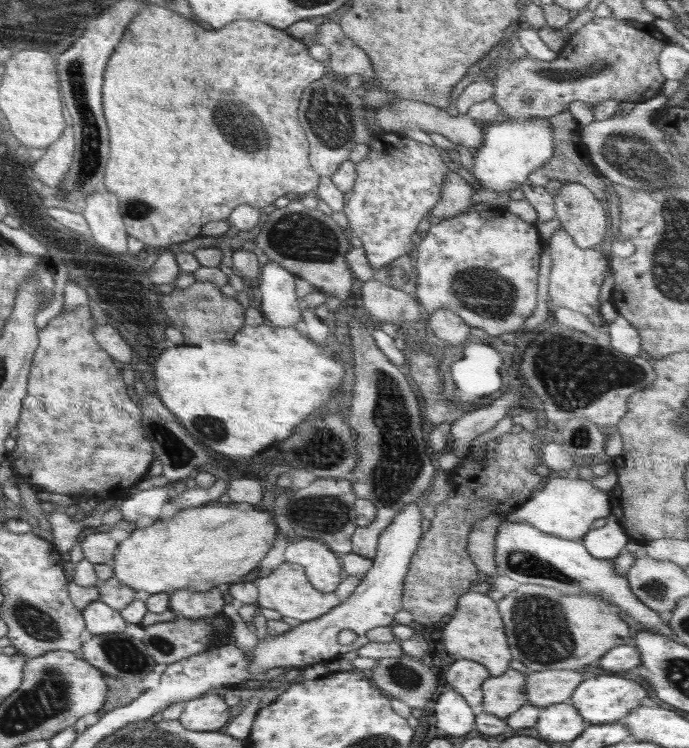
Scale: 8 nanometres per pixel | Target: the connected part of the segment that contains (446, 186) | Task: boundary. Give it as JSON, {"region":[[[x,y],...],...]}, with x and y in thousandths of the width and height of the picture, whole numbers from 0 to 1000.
{"region":[[[650,229],[640,254],[639,270],[627,278],[624,286],[642,295],[668,289],[691,273],[685,250],[663,230]]]}

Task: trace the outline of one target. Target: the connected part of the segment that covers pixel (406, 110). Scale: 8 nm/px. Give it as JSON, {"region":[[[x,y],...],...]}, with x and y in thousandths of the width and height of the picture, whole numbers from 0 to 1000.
{"region":[[[581,132],[578,136],[566,139],[566,142],[554,142],[554,144],[544,147],[544,154],[549,168],[559,178],[582,178],[589,172],[601,174],[604,171],[604,174],[611,174],[621,179],[640,179],[663,195],[689,199],[701,191],[702,174],[697,172],[678,152],[655,155],[644,146],[604,136],[604,134]]]}

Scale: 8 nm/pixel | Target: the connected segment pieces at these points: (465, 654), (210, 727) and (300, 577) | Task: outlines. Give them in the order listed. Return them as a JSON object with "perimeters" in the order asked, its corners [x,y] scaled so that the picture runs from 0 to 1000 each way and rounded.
{"perimeters":[[[[679,790],[673,793],[656,818],[655,825],[647,828],[644,840],[644,864],[653,874],[665,874],[671,880],[687,882],[704,890],[711,905],[726,904],[739,894],[742,872],[733,849],[727,821],[720,813],[721,805],[711,801],[704,793]]],[[[309,924],[271,937],[260,964],[277,977],[316,977],[334,963],[334,944],[321,925]]],[[[414,751],[401,762],[388,758],[388,770],[373,773],[367,779],[373,783],[373,806],[377,813],[403,817],[408,822],[431,826],[438,833],[456,829],[495,807],[486,791],[459,789],[443,770],[441,759],[433,754]]]]}

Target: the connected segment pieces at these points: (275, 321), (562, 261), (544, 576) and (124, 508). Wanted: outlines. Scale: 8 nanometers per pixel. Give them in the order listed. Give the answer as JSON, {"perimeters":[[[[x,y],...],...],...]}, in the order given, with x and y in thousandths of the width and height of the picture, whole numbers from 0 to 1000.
{"perimeters":[[[[399,350],[380,357],[373,388],[373,408],[389,432],[406,439],[434,437],[438,400],[428,392],[430,369]]],[[[816,303],[807,306],[798,316],[794,330],[798,334],[798,345],[803,345],[795,386],[798,416],[819,410],[851,422],[869,417],[868,396],[878,372],[877,366],[885,361],[885,341],[877,340],[869,332],[859,334],[842,332]]],[[[731,693],[720,713],[717,737],[720,758],[726,767],[755,781],[782,781],[836,797],[852,791],[871,795],[882,807],[891,807],[900,816],[909,817],[926,834],[935,834],[938,842],[961,845],[961,840],[974,840],[967,832],[968,824],[929,806],[914,789],[910,769],[900,769],[891,761],[891,747],[862,746],[842,723],[819,722],[775,706],[768,698],[745,699]]],[[[241,648],[208,656],[194,655],[184,663],[189,666],[181,666],[173,682],[183,698],[197,698],[206,690],[229,695],[235,676],[248,667],[247,655]]]]}

